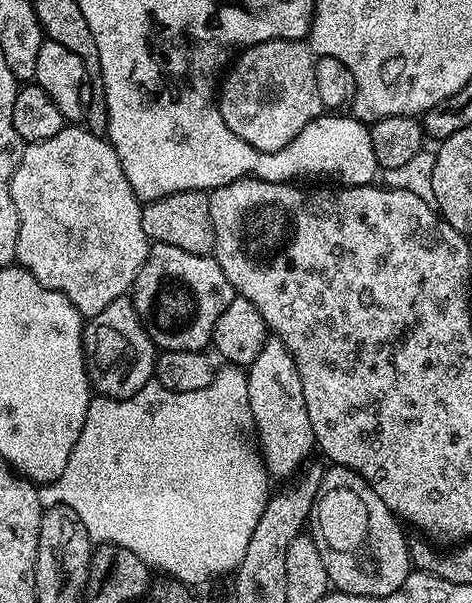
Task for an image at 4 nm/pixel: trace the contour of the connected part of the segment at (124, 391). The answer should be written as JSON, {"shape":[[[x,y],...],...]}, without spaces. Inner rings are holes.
{"shape":[[[129,296],[113,300],[107,307],[104,307],[104,311],[97,313],[83,326],[83,349],[86,352],[86,365],[91,386],[99,396],[111,400],[130,398],[136,391],[142,390],[146,384],[149,384],[153,378],[158,349],[152,343],[146,328],[143,327],[139,313]]]}

